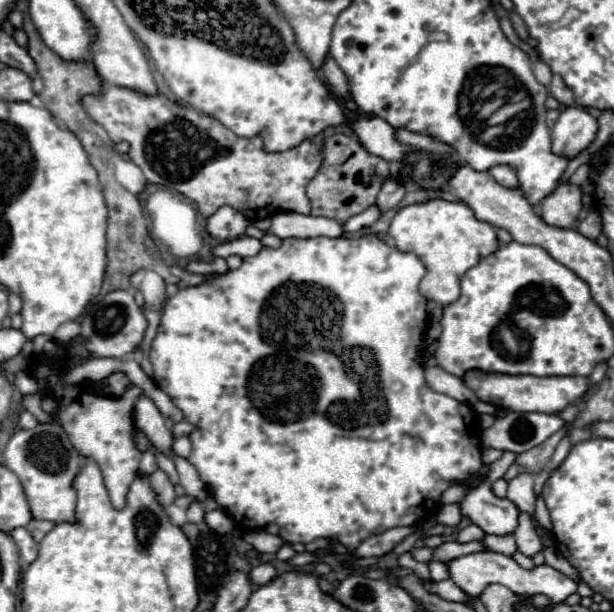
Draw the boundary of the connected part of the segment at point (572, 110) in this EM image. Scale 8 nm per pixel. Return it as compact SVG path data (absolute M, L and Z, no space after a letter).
M578 106L566 108L552 128L552 150L558 156L576 158L596 138L598 122Z

